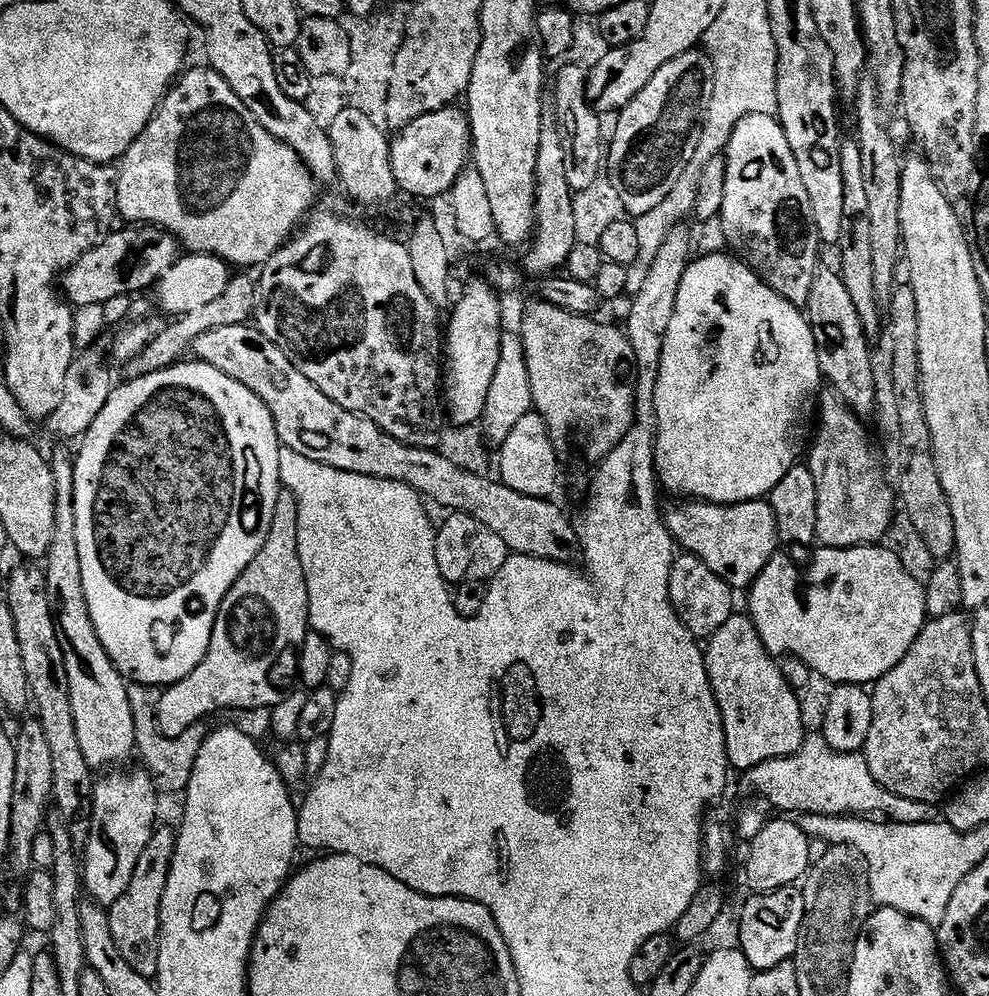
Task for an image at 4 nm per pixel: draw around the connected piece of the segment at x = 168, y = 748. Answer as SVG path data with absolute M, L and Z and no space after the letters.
M128 684L128 697L134 714L134 734L136 735L136 748L138 754L148 763L147 769L156 781L157 789L164 792L183 793L187 789L190 778L194 774L194 764L198 762L198 752L206 742L210 728L207 723L201 722L190 726L190 730L182 730L177 736L167 736L160 732L156 721L156 711L160 705L159 687L151 684Z

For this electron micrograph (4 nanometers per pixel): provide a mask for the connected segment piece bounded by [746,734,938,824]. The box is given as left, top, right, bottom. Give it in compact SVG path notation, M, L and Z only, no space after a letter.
M823 734L805 735L802 746L794 754L762 762L747 769L746 776L756 794L773 809L785 808L788 814L842 816L881 812L884 815L881 817L891 818L897 824L926 824L938 816L936 804L907 800L905 796L897 796L890 789L883 788L870 772L863 754L832 749Z

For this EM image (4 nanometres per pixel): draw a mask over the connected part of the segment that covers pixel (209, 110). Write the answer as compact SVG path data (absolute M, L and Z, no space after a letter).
M210 66L203 67L189 67L173 83L168 93L165 94L163 102L156 109L156 113L152 115L152 121L148 123L146 130L142 130L142 134L138 134L138 138L130 146L130 150L126 150L126 154L119 161L116 178L116 210L125 217L129 225L164 229L171 236L175 236L189 253L217 256L229 266L241 264L244 267L241 269L252 270L248 268L254 267L253 269L255 269L257 266L263 266L282 245L292 239L297 229L303 225L306 217L313 211L312 203L316 200L318 182L312 177L310 170L302 162L302 158L298 158L298 154L294 154L294 150L290 150L290 146L286 146L280 140L275 140L264 129L262 122L258 122L258 118L254 118L254 114L250 114L250 110L246 110L242 98L238 98L238 94L234 94L230 82L226 82L226 78L222 78L222 74L218 74Z

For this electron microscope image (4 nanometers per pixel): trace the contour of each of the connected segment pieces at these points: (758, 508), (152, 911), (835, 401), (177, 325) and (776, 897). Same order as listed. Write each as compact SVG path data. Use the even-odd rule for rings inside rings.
M685 499L663 513L668 533L685 553L697 556L714 574L721 576L733 590L747 590L762 574L766 562L781 547L776 515L767 499L747 500L741 504L710 504L707 500Z
M157 827L153 831L146 850L142 850L142 858L138 858L138 866L134 866L134 878L130 878L130 886L126 886L126 894L118 898L107 909L110 922L110 934L114 934L114 942L118 942L118 950L126 962L138 974L149 978L155 977L160 957L160 915L162 914L162 898L168 881L168 871L172 865L172 857L176 854L176 836L168 828Z
M824 390L821 391L818 397L818 424L820 420L820 429L815 429L814 439L810 444L810 451L806 456L806 463L810 471L814 474L814 486L818 490L818 530L816 535L818 537L819 543L821 545L830 547L830 548L855 548L857 546L872 546L877 542L883 541L880 540L888 532L888 527L892 524L892 500L894 504L894 488L887 484L884 481L884 476L880 473L880 464L876 461L876 456L872 453L872 440L868 437L868 432L864 429L865 421L861 417L857 416L839 396L836 395L835 391Z
M233 275L229 279L226 290L222 290L222 295L214 298L214 302L210 302L198 310L190 310L190 314L173 319L172 324L169 323L165 326L162 334L158 334L158 338L154 338L154 342L150 342L150 346L146 346L146 350L142 350L140 354L130 358L123 365L125 372L123 375L129 380L137 380L146 374L154 374L158 370L173 368L189 355L192 343L202 334L206 334L206 330L218 330L218 326L238 326L249 323L256 311L258 284L253 277L252 280L248 277L251 275L240 275L244 276Z
M799 887L779 888L773 892L749 895L740 912L740 941L738 947L756 972L765 972L796 954L800 927L804 917L804 894Z

